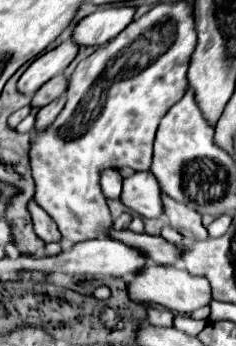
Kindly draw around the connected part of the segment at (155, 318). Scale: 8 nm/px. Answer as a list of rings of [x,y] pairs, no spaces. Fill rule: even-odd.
[[[147,306],[147,320],[155,326],[173,326],[173,314],[167,308]]]

